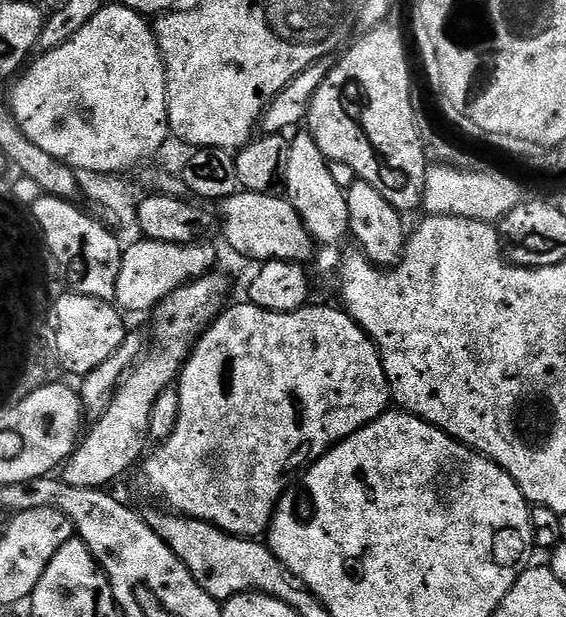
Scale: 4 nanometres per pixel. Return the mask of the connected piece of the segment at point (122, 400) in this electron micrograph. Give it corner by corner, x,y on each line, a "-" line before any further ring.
213,270
197,280
188,281
156,305
150,347
124,373
110,406
95,417
96,425
83,433
72,455
62,465
62,479
70,486
103,489
111,480
130,471
136,459
138,464
145,455
144,443
150,440
150,410
154,410
158,394
177,383
184,361
192,355
198,337
217,315
216,303
228,292
227,278
219,276
218,272

